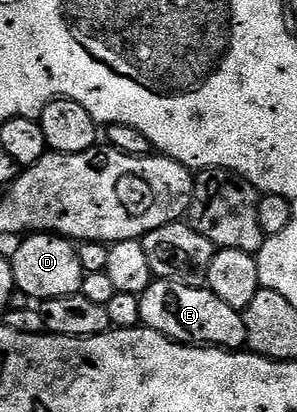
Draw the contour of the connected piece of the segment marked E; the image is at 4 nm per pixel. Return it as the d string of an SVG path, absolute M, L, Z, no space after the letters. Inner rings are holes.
M157 279L147 287L145 293L140 294L140 299L141 325L170 337L172 341L180 341L183 345L194 347L216 347L230 351L241 351L246 348L247 327L244 316L235 307L227 307L227 303L223 303L223 299L219 299L219 295L212 293L208 287L194 287Z

